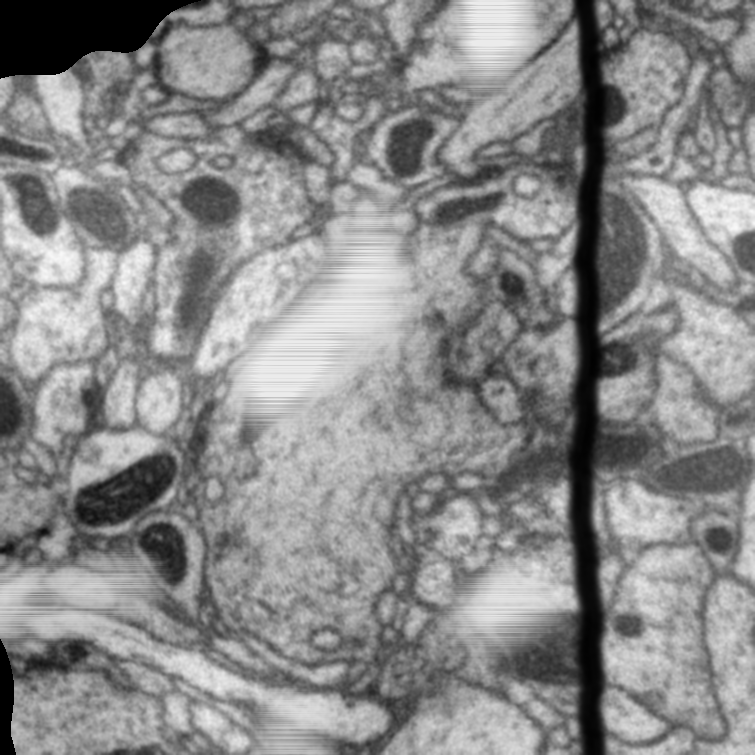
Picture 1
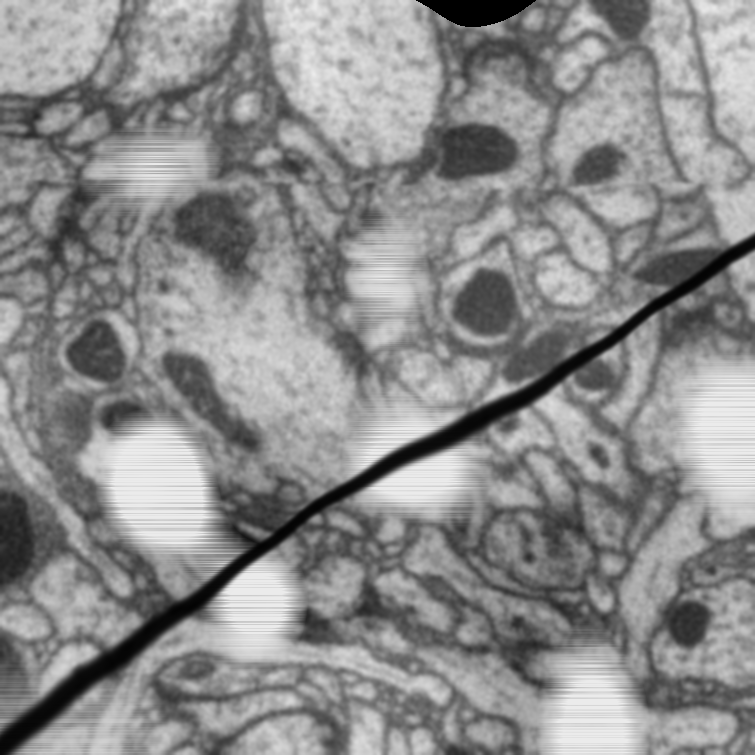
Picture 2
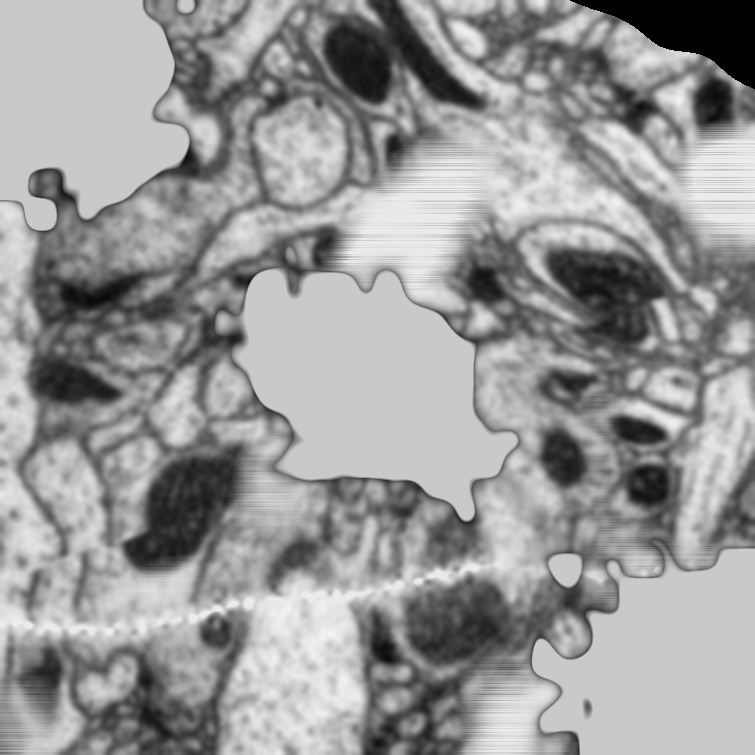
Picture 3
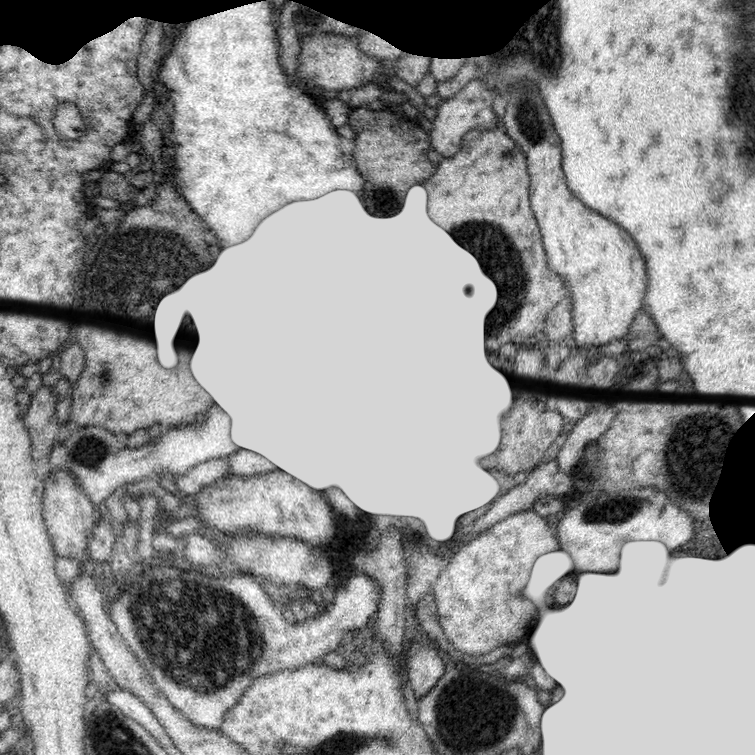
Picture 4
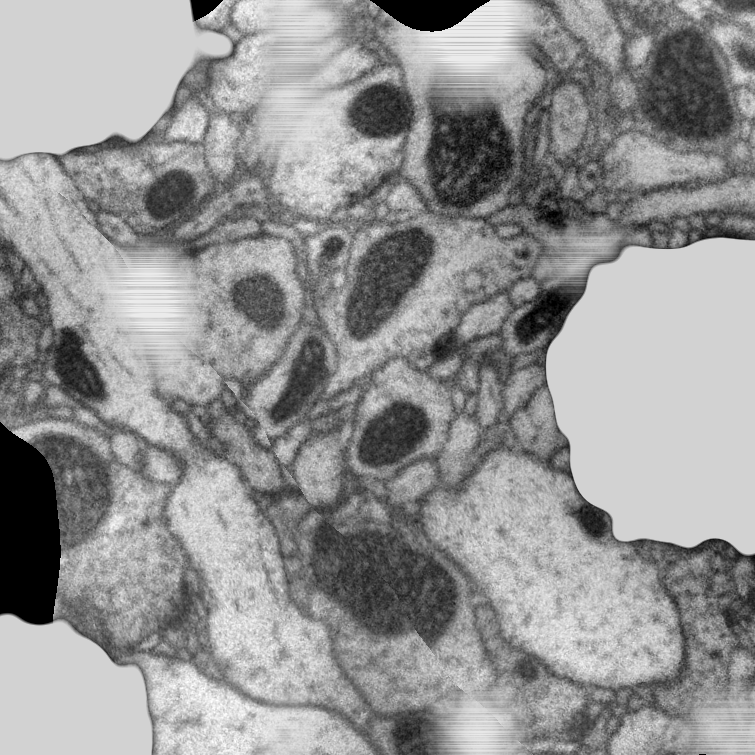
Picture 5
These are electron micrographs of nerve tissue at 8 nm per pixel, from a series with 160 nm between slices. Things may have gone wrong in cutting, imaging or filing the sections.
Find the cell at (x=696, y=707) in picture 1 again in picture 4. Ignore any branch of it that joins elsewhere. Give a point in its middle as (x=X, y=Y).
(x=476, y=207)

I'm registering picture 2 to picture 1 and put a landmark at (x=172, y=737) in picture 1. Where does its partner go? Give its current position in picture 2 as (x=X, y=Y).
(x=77, y=153)

